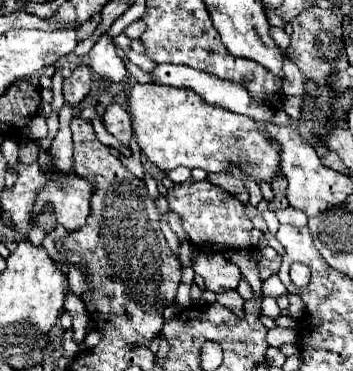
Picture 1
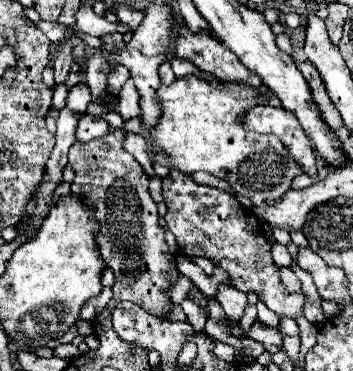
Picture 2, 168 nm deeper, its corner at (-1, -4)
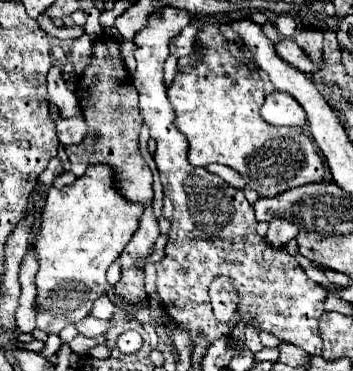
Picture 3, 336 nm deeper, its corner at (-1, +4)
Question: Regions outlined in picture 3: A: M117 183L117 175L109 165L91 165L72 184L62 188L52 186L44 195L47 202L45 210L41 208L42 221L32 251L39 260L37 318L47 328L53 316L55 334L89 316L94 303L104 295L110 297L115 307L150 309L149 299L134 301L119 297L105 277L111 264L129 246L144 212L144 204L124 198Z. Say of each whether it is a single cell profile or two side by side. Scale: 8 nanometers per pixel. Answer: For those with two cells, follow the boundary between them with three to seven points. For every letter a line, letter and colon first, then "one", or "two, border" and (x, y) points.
A: one

